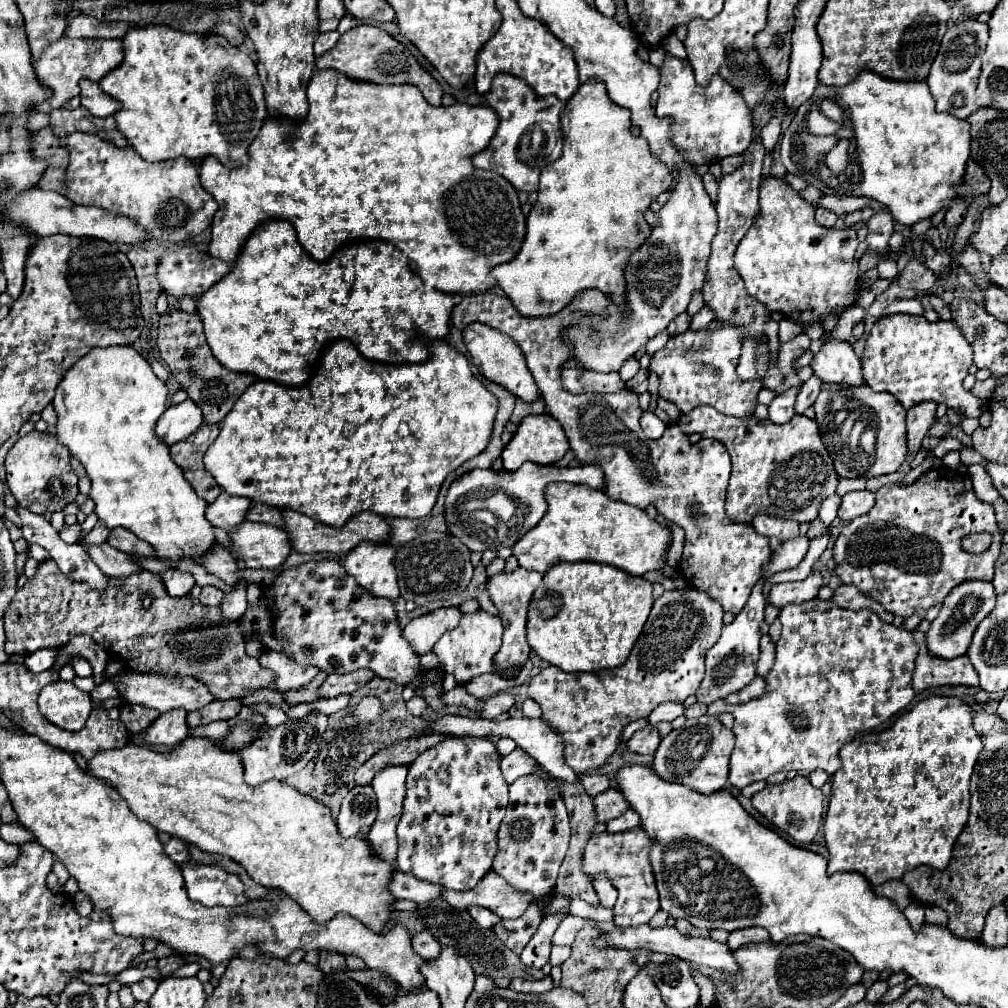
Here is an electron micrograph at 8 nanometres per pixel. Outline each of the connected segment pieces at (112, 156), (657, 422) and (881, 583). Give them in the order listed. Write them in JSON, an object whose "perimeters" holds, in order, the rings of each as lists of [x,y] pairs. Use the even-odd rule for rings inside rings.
{"perimeters":[[[[88,132],[66,134],[60,138],[60,144],[70,154],[62,192],[74,204],[100,206],[128,216],[156,242],[186,242],[210,226],[218,206],[202,188],[190,158],[178,156],[166,162],[146,162],[134,148],[118,148]]],[[[644,412],[640,418],[640,425],[648,439],[655,440],[660,438],[666,430],[666,424],[652,412]]],[[[934,468],[926,474],[922,474],[914,484],[910,486],[896,486],[886,484],[876,492],[876,504],[870,510],[870,514],[858,516],[852,522],[844,524],[836,546],[834,546],[834,574],[842,580],[842,584],[856,586],[864,596],[876,600],[882,604],[886,612],[900,618],[910,618],[918,614],[920,618],[926,616],[926,612],[942,602],[946,594],[958,586],[964,580],[990,580],[994,576],[994,568],[1000,556],[1000,544],[1002,536],[995,518],[995,512],[990,504],[978,502],[974,498],[972,482],[966,470],[950,470],[950,468]],[[975,532],[989,532],[994,537],[992,546],[982,554],[970,554],[964,552],[960,546],[960,540],[965,535]]]]}

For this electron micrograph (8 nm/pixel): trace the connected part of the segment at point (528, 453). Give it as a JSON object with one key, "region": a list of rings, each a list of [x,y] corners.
{"region":[[[528,414],[502,452],[504,470],[518,470],[524,462],[554,464],[568,450],[568,438],[550,414]]]}

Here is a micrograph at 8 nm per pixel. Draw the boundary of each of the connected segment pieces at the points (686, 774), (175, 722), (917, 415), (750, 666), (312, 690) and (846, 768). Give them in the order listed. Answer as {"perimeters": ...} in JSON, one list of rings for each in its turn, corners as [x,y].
{"perimeters":[[[[704,714],[698,720],[686,720],[682,728],[676,728],[662,738],[654,754],[652,770],[666,782],[688,786],[700,794],[714,794],[722,790],[728,780],[728,760],[734,750],[734,740],[734,732],[728,730],[716,716]]],[[[170,710],[160,714],[144,732],[134,734],[152,746],[174,746],[188,736],[186,710]]],[[[934,404],[914,406],[906,414],[906,432],[908,432],[908,452],[916,454],[922,448],[922,438],[926,436],[928,426],[934,422]]],[[[764,576],[760,578],[760,582],[756,582],[744,610],[740,614],[736,614],[734,622],[726,624],[722,628],[722,634],[718,638],[718,642],[708,650],[706,654],[706,676],[696,692],[696,698],[700,704],[712,704],[720,698],[726,698],[732,692],[740,692],[744,686],[748,686],[754,678],[756,678],[756,662],[758,662],[758,646],[760,646],[760,624],[764,622],[764,608],[766,608],[766,600],[764,600],[764,584],[770,578]]],[[[318,672],[318,676],[310,682],[310,684],[306,684],[306,686],[302,686],[302,690],[290,690],[290,694],[284,694],[284,698],[286,700],[290,700],[290,704],[292,702],[314,702],[314,700],[318,700],[320,696],[318,696],[318,688],[322,686],[322,682],[326,680],[326,674],[322,674],[322,672]]],[[[928,696],[924,700],[920,700],[914,708],[906,710],[904,714],[898,716],[898,720],[886,730],[886,732],[872,732],[872,734],[864,734],[854,738],[852,742],[844,744],[840,748],[840,760],[842,760],[842,768],[832,776],[832,796],[830,796],[830,804],[828,804],[828,812],[826,812],[826,820],[824,820],[824,838],[826,838],[826,846],[830,852],[830,860],[828,860],[828,874],[836,874],[836,872],[860,872],[862,876],[866,876],[866,880],[872,886],[878,886],[886,880],[894,880],[894,878],[902,878],[902,874],[910,868],[916,868],[920,864],[932,866],[932,868],[944,868],[950,858],[952,858],[952,848],[954,842],[958,838],[958,834],[962,832],[966,820],[968,820],[968,804],[970,804],[970,794],[968,794],[968,786],[970,786],[970,776],[974,772],[974,764],[978,760],[978,754],[982,752],[982,740],[976,734],[974,726],[972,726],[972,718],[974,718],[974,710],[958,696]]]]}

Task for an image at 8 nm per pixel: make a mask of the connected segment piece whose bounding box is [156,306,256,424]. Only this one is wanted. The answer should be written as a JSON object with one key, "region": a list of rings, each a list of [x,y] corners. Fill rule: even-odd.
{"region":[[[168,306],[168,312],[160,316],[158,322],[158,338],[156,344],[160,348],[160,356],[170,368],[176,382],[188,392],[188,398],[194,400],[204,414],[204,422],[218,424],[240,398],[240,394],[256,380],[254,374],[234,372],[230,374],[214,356],[206,344],[202,322],[196,314],[188,314],[174,306]]]}

